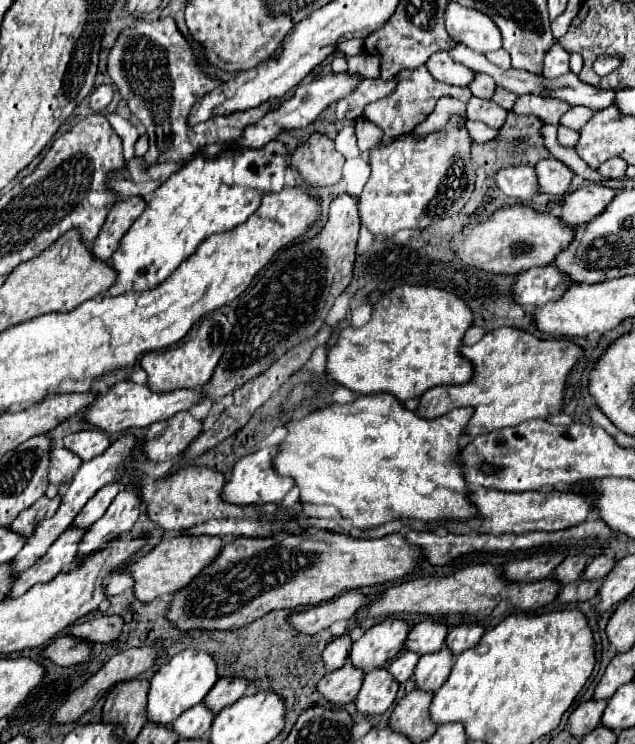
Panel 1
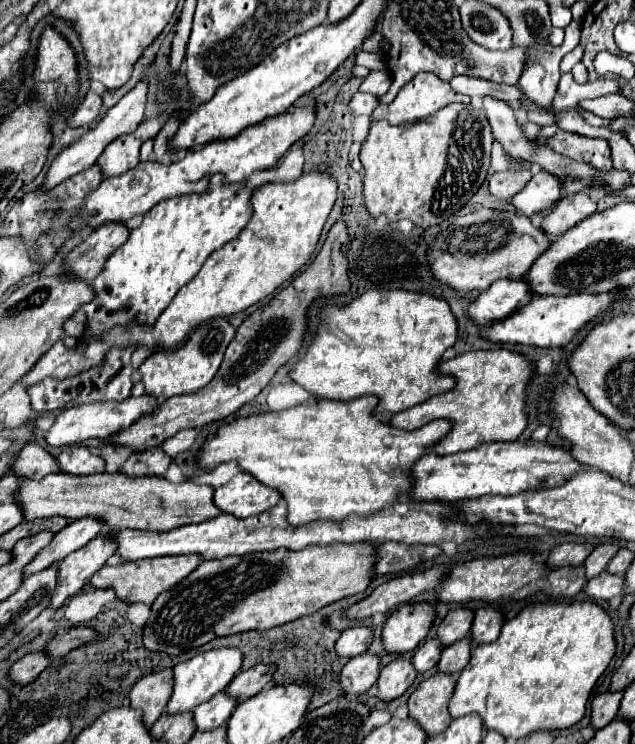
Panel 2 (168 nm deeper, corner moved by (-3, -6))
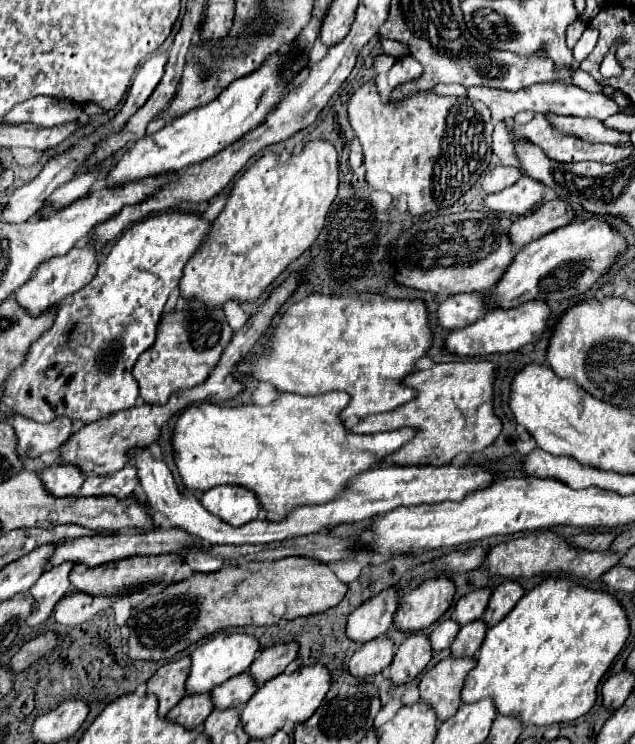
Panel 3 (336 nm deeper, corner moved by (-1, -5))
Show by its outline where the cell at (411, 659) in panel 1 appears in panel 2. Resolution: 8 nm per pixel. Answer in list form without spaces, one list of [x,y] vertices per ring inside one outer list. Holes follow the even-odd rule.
[[[437,638],[425,640],[425,642],[415,650],[415,654],[413,654],[413,664],[415,664],[417,672],[423,674],[423,672],[431,670],[431,668],[439,662],[443,648],[445,648],[445,646],[441,646],[441,642],[437,642]]]

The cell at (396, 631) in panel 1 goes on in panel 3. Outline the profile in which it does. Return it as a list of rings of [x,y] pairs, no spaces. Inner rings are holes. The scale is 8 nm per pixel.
[[[429,579],[403,595],[397,611],[395,611],[395,629],[403,633],[417,633],[433,625],[451,605],[455,595],[455,585],[445,579]]]

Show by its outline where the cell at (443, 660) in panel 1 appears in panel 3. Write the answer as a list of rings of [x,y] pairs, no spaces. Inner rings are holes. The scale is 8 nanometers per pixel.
[[[481,621],[465,625],[451,645],[451,657],[473,657],[485,639],[485,631],[487,627]]]

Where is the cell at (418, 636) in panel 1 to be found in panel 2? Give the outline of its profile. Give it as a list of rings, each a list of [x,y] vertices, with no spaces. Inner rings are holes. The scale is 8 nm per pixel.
[[[457,606],[457,608],[449,610],[445,620],[439,624],[437,638],[445,646],[449,646],[449,644],[465,638],[469,634],[469,626],[471,624],[473,624],[473,610],[469,610],[465,606]]]

